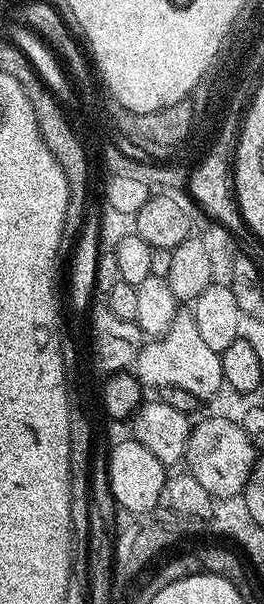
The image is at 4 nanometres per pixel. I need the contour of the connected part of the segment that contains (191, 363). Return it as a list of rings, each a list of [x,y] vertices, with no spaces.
[[[189,315],[178,316],[161,337],[154,337],[142,344],[135,372],[142,386],[154,385],[154,390],[160,391],[166,385],[173,385],[177,389],[191,391],[191,395],[198,399],[215,396],[225,385],[221,355],[207,347],[207,342],[199,336],[199,327],[195,327]]]

